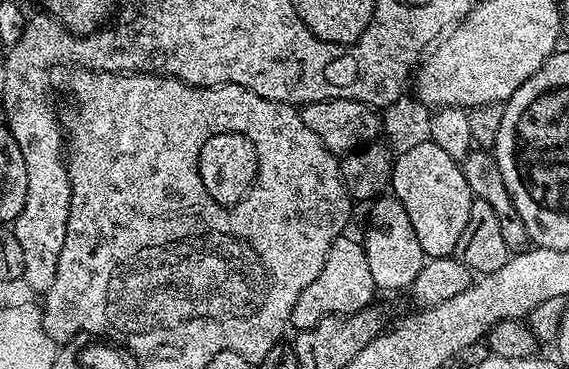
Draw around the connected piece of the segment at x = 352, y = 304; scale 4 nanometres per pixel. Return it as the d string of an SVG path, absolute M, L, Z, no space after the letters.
M341 236L330 244L330 252L326 252L326 264L322 264L322 272L314 276L314 281L302 291L302 296L294 303L294 312L290 323L293 331L299 332L314 328L327 318L336 314L353 314L373 305L372 297L378 294L374 284L374 275L370 272L370 263L366 260L366 252L359 241L349 236Z

